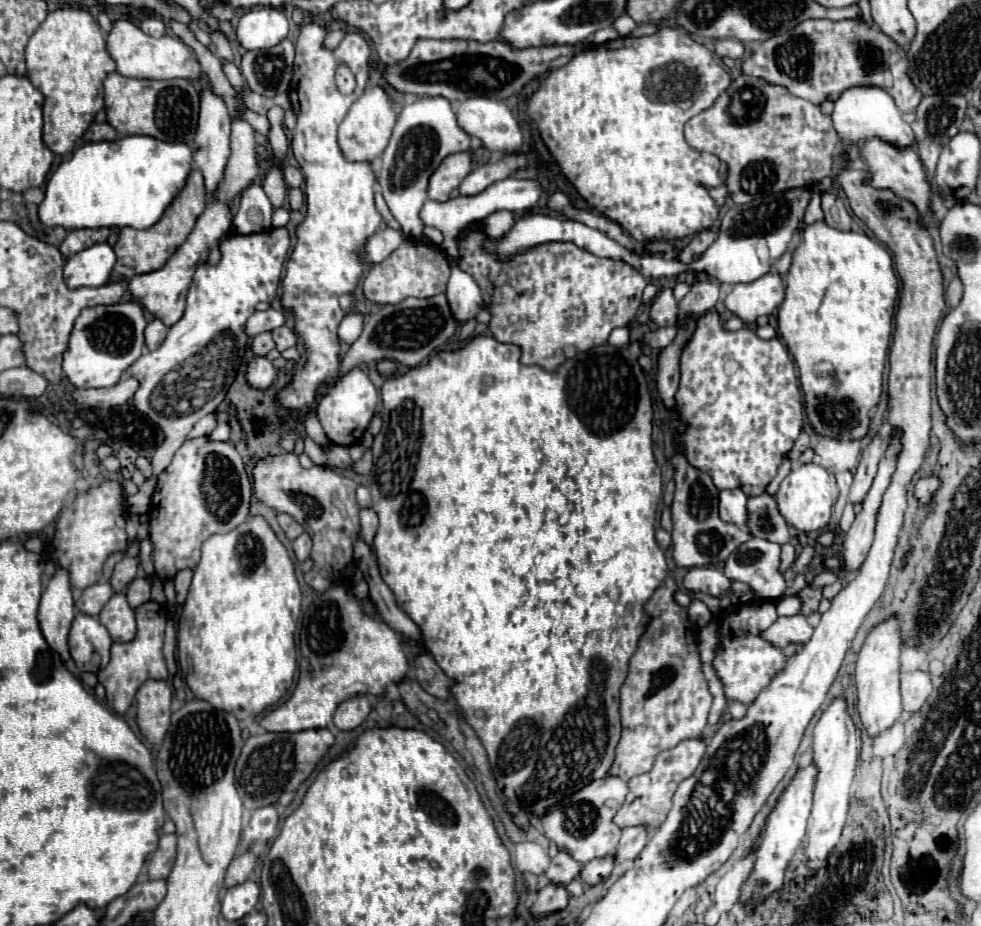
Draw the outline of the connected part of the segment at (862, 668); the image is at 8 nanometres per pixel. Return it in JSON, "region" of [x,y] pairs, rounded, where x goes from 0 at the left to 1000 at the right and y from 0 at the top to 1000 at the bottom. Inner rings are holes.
{"region":[[[906,664],[902,671],[892,675],[876,703],[872,725],[872,738],[876,751],[874,763],[886,794],[896,794],[900,787],[908,785],[920,770],[916,755],[916,703],[918,703],[918,684],[916,684],[916,668],[912,664]]]}

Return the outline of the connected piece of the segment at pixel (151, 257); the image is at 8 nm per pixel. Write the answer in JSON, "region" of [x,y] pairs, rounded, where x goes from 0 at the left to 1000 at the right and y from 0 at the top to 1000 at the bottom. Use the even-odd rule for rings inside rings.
{"region":[[[203,183],[195,185],[195,191],[191,191],[191,200],[187,202],[187,208],[182,208],[182,213],[178,213],[178,217],[174,217],[174,221],[168,226],[166,234],[152,247],[140,249],[136,245],[125,245],[117,269],[119,282],[117,282],[117,293],[127,299],[134,301],[138,297],[144,295],[154,295],[158,290],[164,290],[168,286],[168,282],[180,271],[180,267],[193,256],[195,247],[199,245],[201,234],[207,230],[207,226],[211,224],[211,211],[209,211],[209,202],[207,202],[207,189],[203,187]]]}

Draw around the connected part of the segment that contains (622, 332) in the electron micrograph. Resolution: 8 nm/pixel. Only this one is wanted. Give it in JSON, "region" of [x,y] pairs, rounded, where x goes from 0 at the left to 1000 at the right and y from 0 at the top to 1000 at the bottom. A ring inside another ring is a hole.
{"region":[[[631,353],[621,362],[621,373],[625,375],[635,375],[641,370],[641,355],[639,353]]]}

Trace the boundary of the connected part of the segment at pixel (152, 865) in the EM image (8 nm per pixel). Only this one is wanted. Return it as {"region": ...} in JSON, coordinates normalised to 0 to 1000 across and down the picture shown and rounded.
{"region":[[[164,902],[160,919],[152,925],[152,932],[150,932],[152,949],[170,949],[172,947],[174,936],[178,932],[178,919],[180,919],[180,904]]]}

